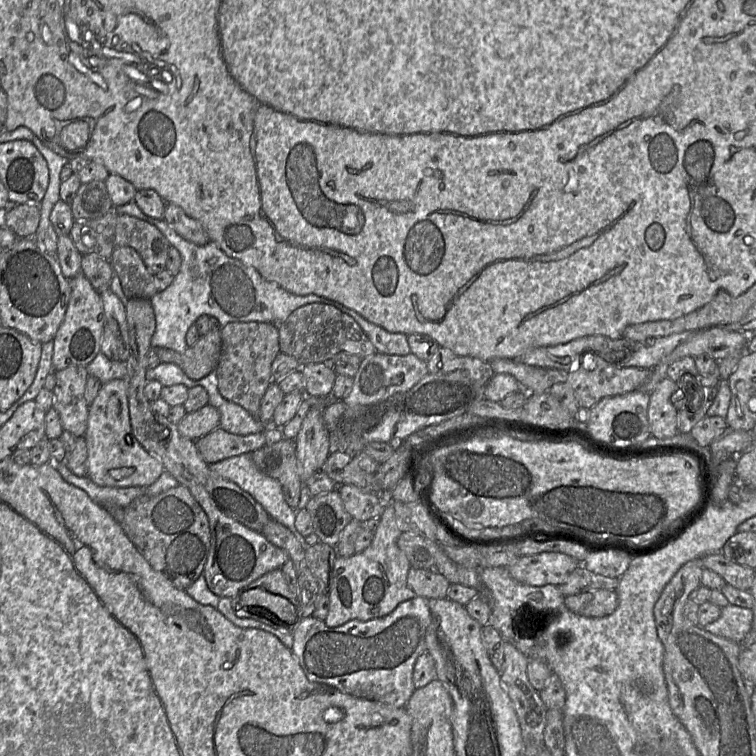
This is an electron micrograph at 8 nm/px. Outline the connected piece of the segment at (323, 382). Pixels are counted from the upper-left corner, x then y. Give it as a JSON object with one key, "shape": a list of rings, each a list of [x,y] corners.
{"shape":[[[330,362],[301,365],[300,371],[306,382],[305,396],[326,398],[331,395],[337,374]]]}

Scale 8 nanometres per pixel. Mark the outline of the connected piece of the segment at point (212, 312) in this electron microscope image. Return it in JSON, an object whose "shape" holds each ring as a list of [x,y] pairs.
{"shape":[[[131,201],[122,207],[115,207],[118,215],[135,216],[156,226],[181,255],[181,267],[173,282],[163,291],[157,292],[150,300],[155,315],[155,331],[151,347],[164,347],[178,353],[188,348],[186,334],[201,315],[213,316],[222,327],[230,322],[266,322],[280,325],[296,309],[311,303],[334,306],[351,316],[365,332],[376,352],[389,355],[407,355],[411,352],[407,335],[388,332],[381,326],[369,322],[356,311],[341,303],[315,294],[305,296],[288,292],[275,282],[266,280],[256,269],[247,267],[238,259],[227,256],[214,242],[199,246],[181,237],[164,220],[155,219],[143,213]]]}

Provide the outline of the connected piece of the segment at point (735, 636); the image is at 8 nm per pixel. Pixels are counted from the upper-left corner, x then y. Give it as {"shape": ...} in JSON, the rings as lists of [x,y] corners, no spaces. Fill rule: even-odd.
{"shape":[[[728,604],[721,608],[721,615],[717,620],[703,628],[716,636],[741,644],[751,630],[752,621],[752,609]]]}

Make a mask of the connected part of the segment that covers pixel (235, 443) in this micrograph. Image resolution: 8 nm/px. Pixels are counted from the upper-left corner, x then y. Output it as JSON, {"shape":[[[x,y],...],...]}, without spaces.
{"shape":[[[218,427],[195,441],[198,453],[207,464],[239,456],[263,447],[264,432],[249,435],[232,434]]]}

